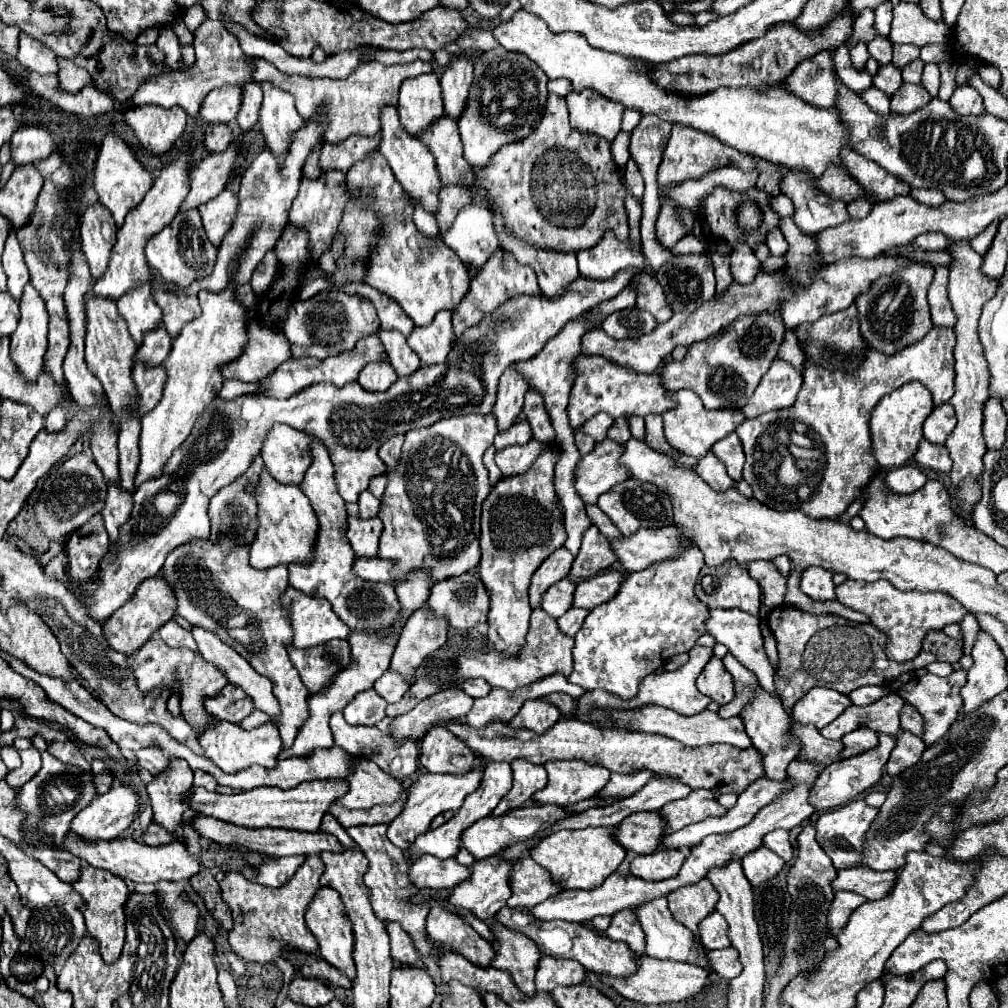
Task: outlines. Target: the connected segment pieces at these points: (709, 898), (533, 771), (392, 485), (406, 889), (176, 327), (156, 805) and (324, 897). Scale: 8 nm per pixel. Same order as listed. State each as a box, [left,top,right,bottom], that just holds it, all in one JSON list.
[[667,879,719,937],[493,759,547,817],[379,415,497,583],[347,825,445,991],[151,287,201,337],[149,759,193,833],[305,887,355,981]]

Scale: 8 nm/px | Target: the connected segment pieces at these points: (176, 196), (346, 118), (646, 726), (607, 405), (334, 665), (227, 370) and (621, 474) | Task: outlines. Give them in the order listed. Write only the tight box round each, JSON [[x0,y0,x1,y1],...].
[[93,151,191,301],[253,59,433,143],[611,705,751,749],[567,355,675,429],[289,639,351,691],[223,319,291,381],[575,439,631,503]]

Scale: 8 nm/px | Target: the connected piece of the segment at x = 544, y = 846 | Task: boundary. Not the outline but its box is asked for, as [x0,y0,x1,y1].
[531,827,627,889]

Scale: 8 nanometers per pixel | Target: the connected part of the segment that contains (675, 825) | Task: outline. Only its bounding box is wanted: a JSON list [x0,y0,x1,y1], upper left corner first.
[661,789,727,831]

